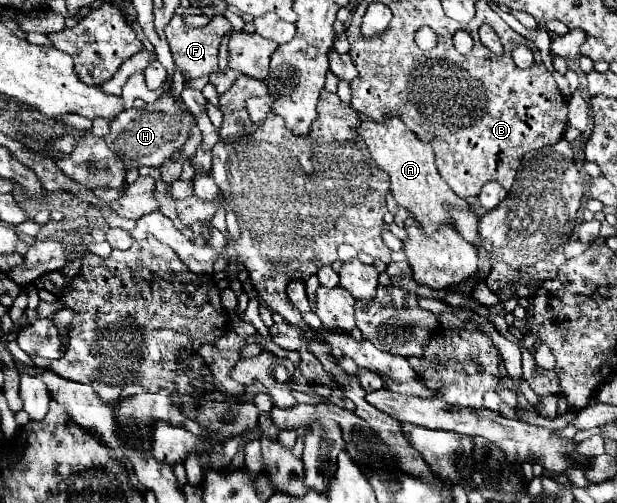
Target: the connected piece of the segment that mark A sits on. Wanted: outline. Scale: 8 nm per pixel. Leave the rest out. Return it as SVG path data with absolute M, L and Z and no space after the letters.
M388 116L384 122L372 122L372 120L362 120L360 126L356 128L362 140L366 142L372 158L376 164L390 176L390 192L396 200L398 206L406 208L414 220L418 220L428 232L434 232L440 224L450 224L450 216L444 210L444 202L456 206L456 208L470 208L464 198L458 198L452 188L440 178L436 172L434 164L434 150L430 144L418 140L408 126L400 122L400 118Z

